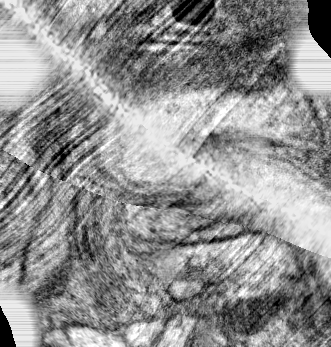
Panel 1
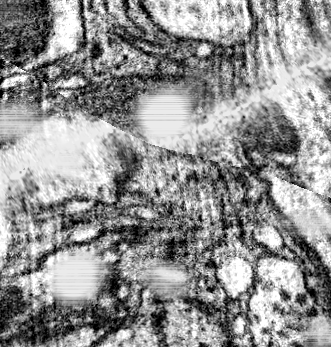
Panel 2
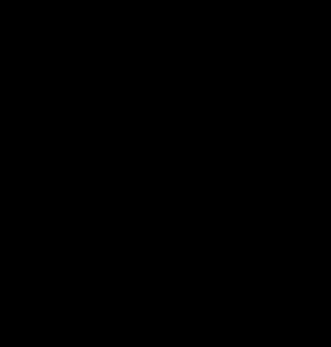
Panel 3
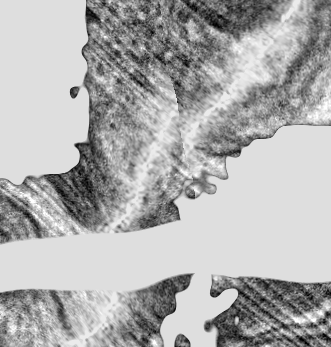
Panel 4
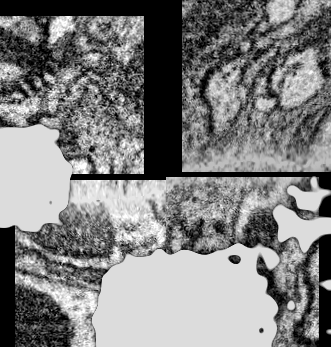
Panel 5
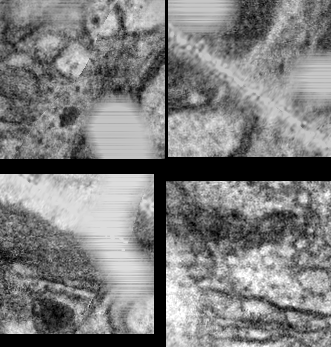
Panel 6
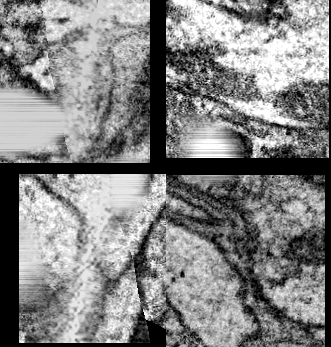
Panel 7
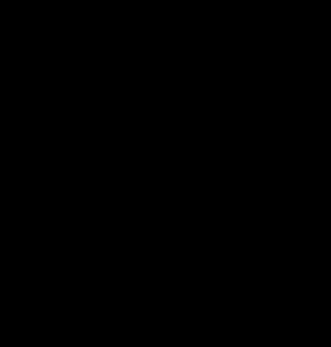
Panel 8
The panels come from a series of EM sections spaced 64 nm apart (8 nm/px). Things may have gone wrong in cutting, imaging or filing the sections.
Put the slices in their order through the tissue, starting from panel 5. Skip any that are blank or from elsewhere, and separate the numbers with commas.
5, 4, 2, 6, 1, 7

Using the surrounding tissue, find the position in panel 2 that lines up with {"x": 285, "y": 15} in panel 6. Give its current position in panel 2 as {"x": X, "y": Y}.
{"x": 293, "y": 116}

